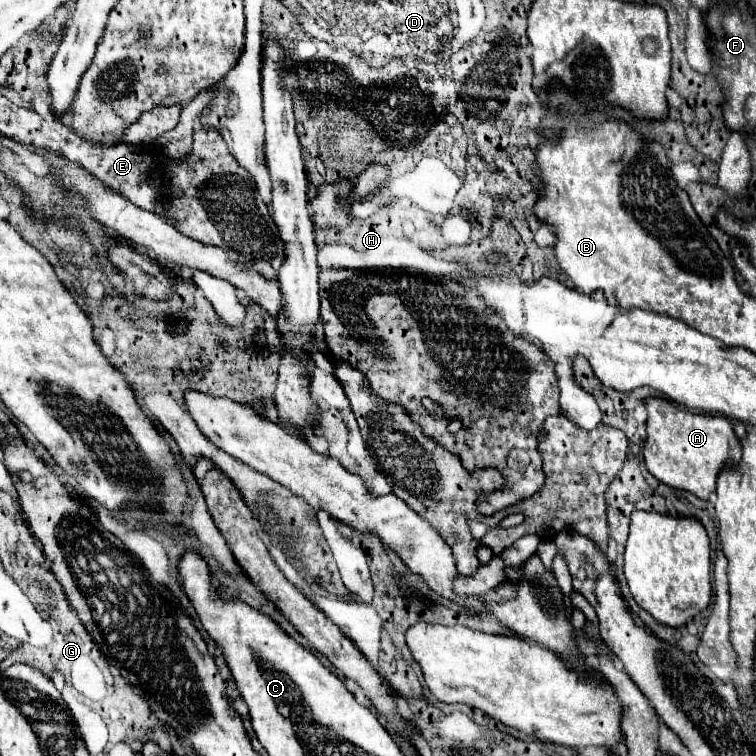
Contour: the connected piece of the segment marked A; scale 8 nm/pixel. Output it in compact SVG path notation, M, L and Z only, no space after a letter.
M660 398L646 400L646 408L648 436L644 442L644 462L648 472L666 486L692 492L700 500L708 500L716 490L716 478L726 464L740 464L740 440L736 438L730 420L724 416L688 414Z

